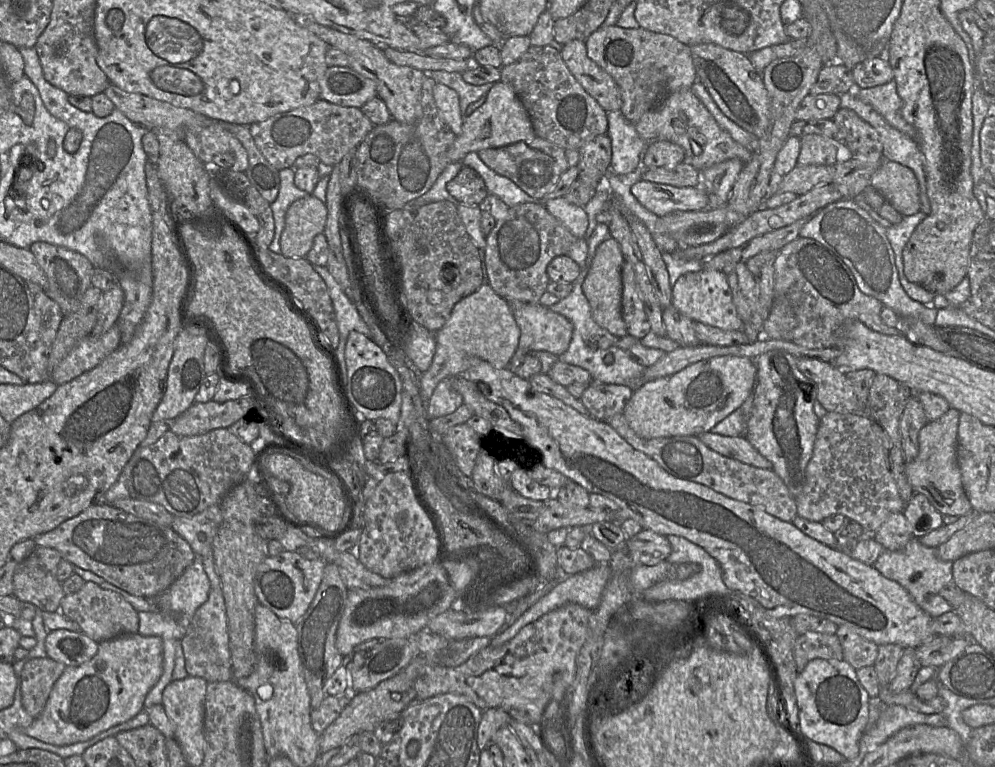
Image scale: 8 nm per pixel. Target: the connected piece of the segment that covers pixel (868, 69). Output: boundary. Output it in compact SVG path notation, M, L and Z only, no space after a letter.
M876 56L856 64L852 69L855 89L872 88L893 80L892 68L885 56Z

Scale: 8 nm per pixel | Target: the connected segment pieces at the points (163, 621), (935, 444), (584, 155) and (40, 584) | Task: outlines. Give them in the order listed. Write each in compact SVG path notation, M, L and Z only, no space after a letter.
M196 556L193 563L184 573L163 593L152 600L157 606L156 612L138 612L139 630L142 636L157 636L163 642L163 672L158 682L150 689L144 701L144 709L149 710L153 705L162 703L165 687L172 681L175 665L176 646L184 637L189 623L197 609L206 602L210 590L210 582L204 571L203 564Z
M949 408L935 421L928 422L918 434L919 451L915 459L905 464L905 474L914 493L924 495L942 515L961 517L972 511L963 489L957 462L957 431L960 412Z
M608 134L598 135L578 151L578 178L596 188L601 178L608 173L611 164L611 139Z
M36 547L16 566L13 576L13 595L22 603L32 603L43 612L60 611L65 594L57 579L57 567L62 560L59 551Z

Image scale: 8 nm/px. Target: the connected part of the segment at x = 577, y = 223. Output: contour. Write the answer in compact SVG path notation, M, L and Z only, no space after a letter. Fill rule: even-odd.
M565 197L545 202L546 210L557 218L578 239L585 238L588 218L584 209L569 203Z

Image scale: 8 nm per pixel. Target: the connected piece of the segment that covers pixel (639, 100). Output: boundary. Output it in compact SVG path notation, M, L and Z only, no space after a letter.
M600 27L585 41L587 54L606 71L619 86L625 118L636 124L644 113L656 108L667 95L681 89L691 89L697 80L690 46L672 36L652 32L642 27Z

